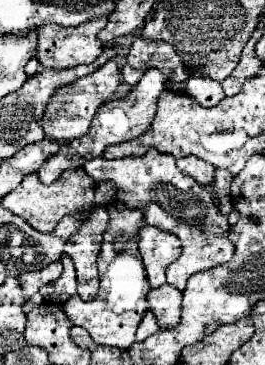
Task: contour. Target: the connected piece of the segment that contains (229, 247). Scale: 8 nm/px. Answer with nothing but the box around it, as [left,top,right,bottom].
[83,148,235,290]

